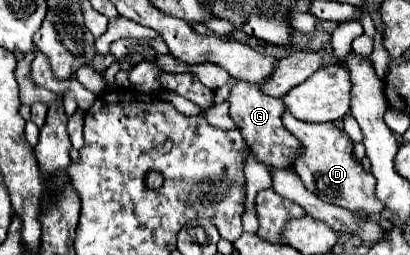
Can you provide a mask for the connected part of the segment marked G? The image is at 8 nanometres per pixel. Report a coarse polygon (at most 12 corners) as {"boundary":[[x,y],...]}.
{"boundary":[[238,82],[230,118],[258,162],[292,168],[300,142],[284,104]]}

